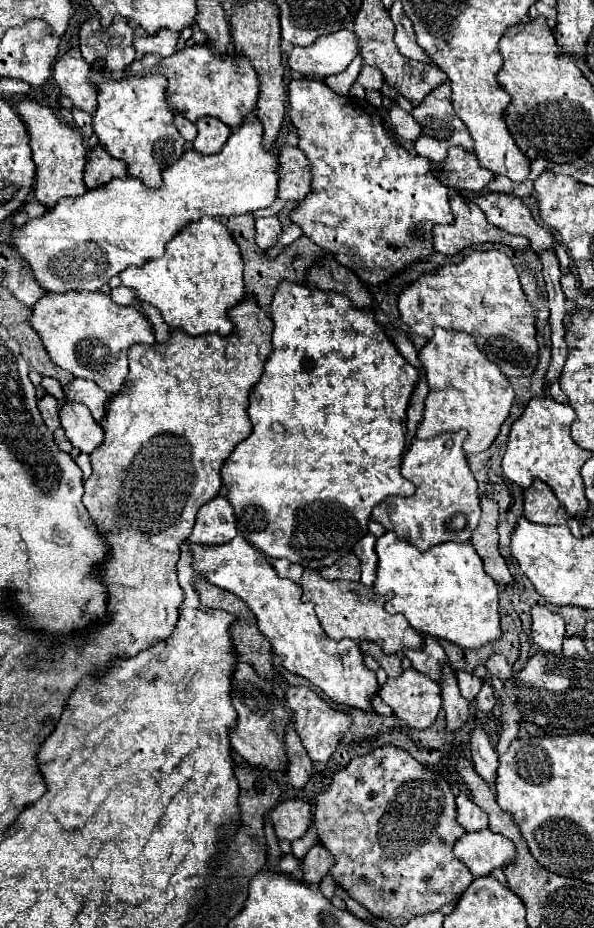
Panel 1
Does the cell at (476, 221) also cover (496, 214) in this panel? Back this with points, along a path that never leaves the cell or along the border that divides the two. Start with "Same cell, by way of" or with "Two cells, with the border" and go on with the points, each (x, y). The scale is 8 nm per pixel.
Two cells, with the border (467, 197), (482, 209), (484, 215), (486, 215), (486, 221), (489, 221), (490, 225), (504, 229), (510, 235), (527, 237), (530, 240), (530, 248)

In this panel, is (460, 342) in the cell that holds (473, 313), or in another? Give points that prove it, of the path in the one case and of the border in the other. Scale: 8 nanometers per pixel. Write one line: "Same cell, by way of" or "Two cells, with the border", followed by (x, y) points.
Two cells, with the border (437, 328), (441, 327), (442, 329), (455, 332), (469, 333), (472, 337), (475, 337), (479, 348), (486, 354)

